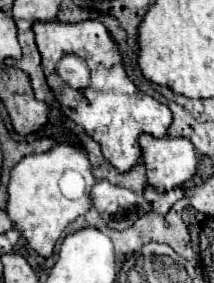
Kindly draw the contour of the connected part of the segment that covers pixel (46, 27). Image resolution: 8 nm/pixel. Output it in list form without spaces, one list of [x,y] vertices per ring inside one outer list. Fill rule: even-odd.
[[[87,20],[79,24],[63,24],[63,22],[37,22],[33,26],[35,42],[41,52],[41,68],[45,72],[47,84],[53,90],[61,110],[101,146],[101,152],[109,164],[113,164],[119,172],[131,170],[141,160],[141,146],[137,142],[139,134],[147,132],[155,138],[167,134],[169,124],[173,120],[171,110],[143,94],[135,88],[135,84],[127,78],[127,72],[121,64],[119,50],[111,40],[107,28],[97,20]],[[65,54],[79,54],[91,68],[91,84],[85,90],[71,90],[55,72],[57,60]]]

